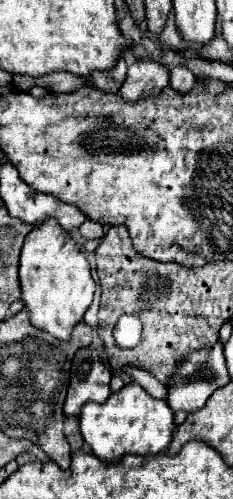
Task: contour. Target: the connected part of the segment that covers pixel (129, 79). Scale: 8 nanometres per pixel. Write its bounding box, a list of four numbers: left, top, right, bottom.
[118,61,168,103]

